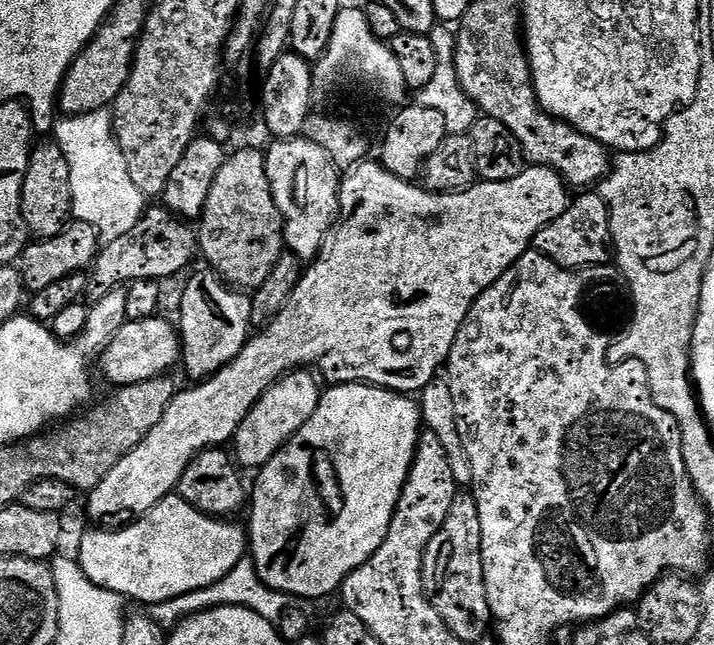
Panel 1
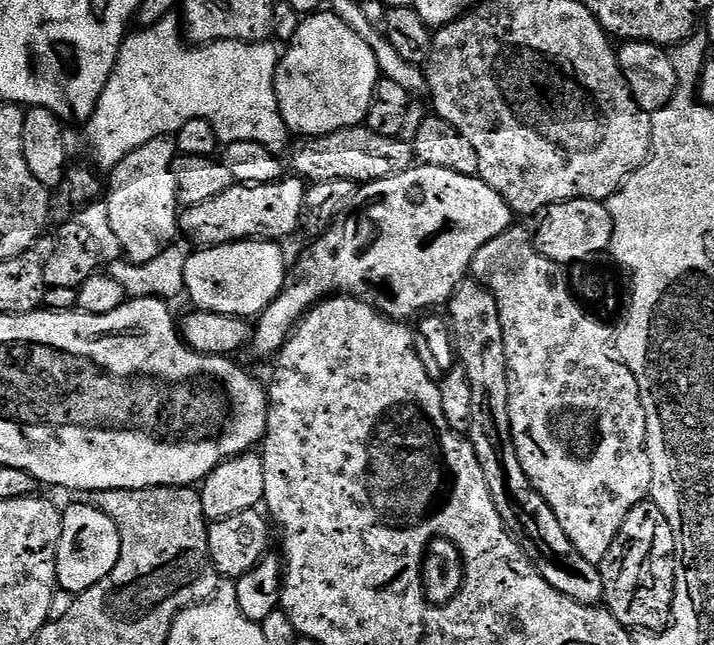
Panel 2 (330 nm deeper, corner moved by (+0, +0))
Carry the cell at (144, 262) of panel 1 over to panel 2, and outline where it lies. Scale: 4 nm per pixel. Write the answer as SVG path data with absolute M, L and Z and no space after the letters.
M295 174L285 175L273 184L237 184L226 189L222 194L210 198L210 202L202 202L193 208L183 209L178 216L178 232L181 237L185 236L190 243L196 244L197 249L213 248L219 244L233 244L239 240L271 240L284 242L287 236L296 232L300 219L306 215L304 199L308 193L305 181Z

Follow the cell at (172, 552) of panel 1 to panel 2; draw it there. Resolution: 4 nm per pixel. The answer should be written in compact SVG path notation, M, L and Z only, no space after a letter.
M90 502L65 507L62 515L64 525L56 551L56 582L61 589L79 594L102 582L114 570L120 557L120 531L114 521Z

